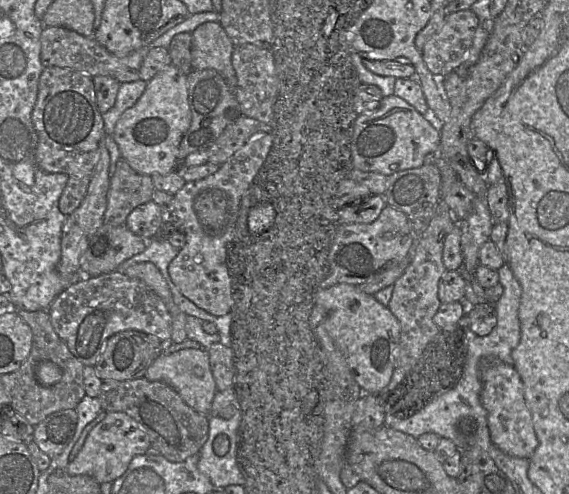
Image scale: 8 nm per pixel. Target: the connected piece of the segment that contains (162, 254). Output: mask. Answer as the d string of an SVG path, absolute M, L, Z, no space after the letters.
M154 237L147 242L143 252L122 262L115 271L125 271L134 263L146 261L155 264L165 279L172 280L168 272L168 265L178 254L179 249L172 246L167 239Z

